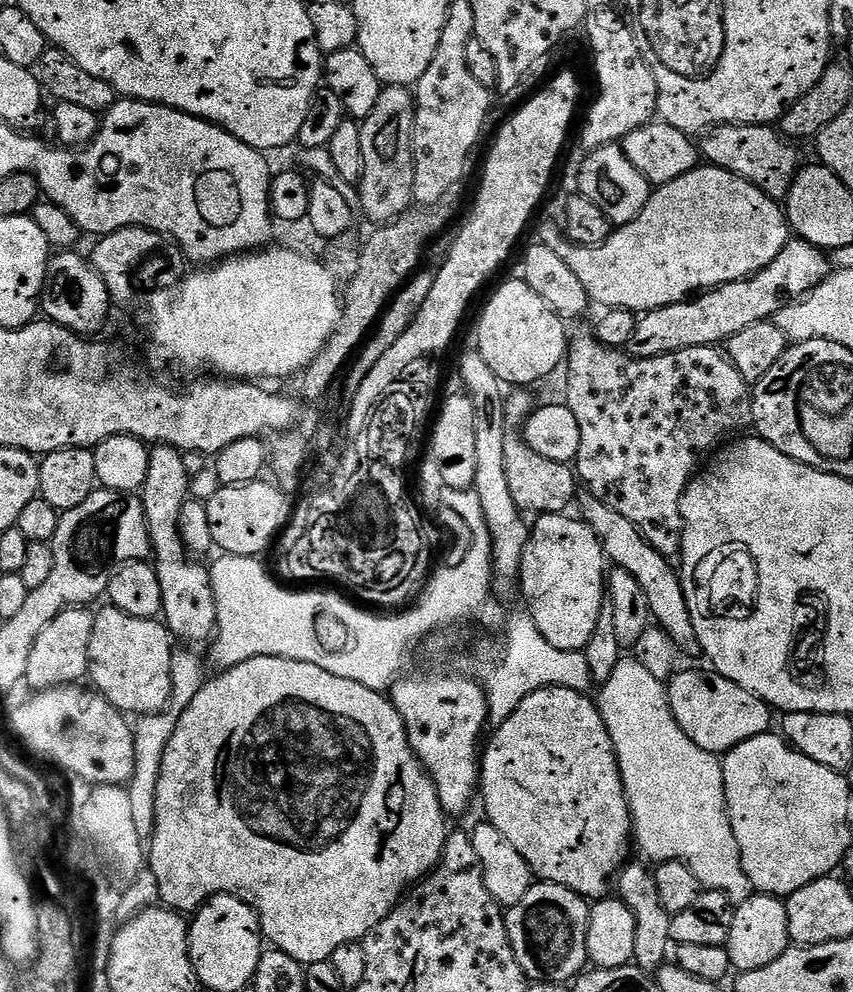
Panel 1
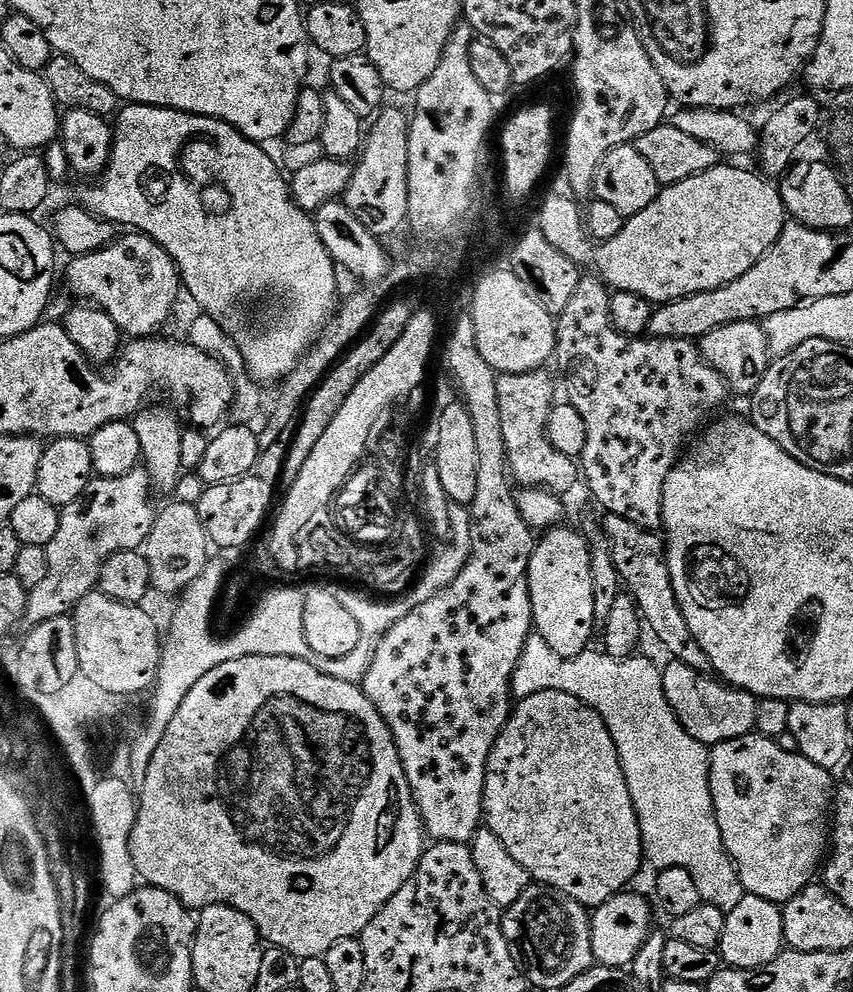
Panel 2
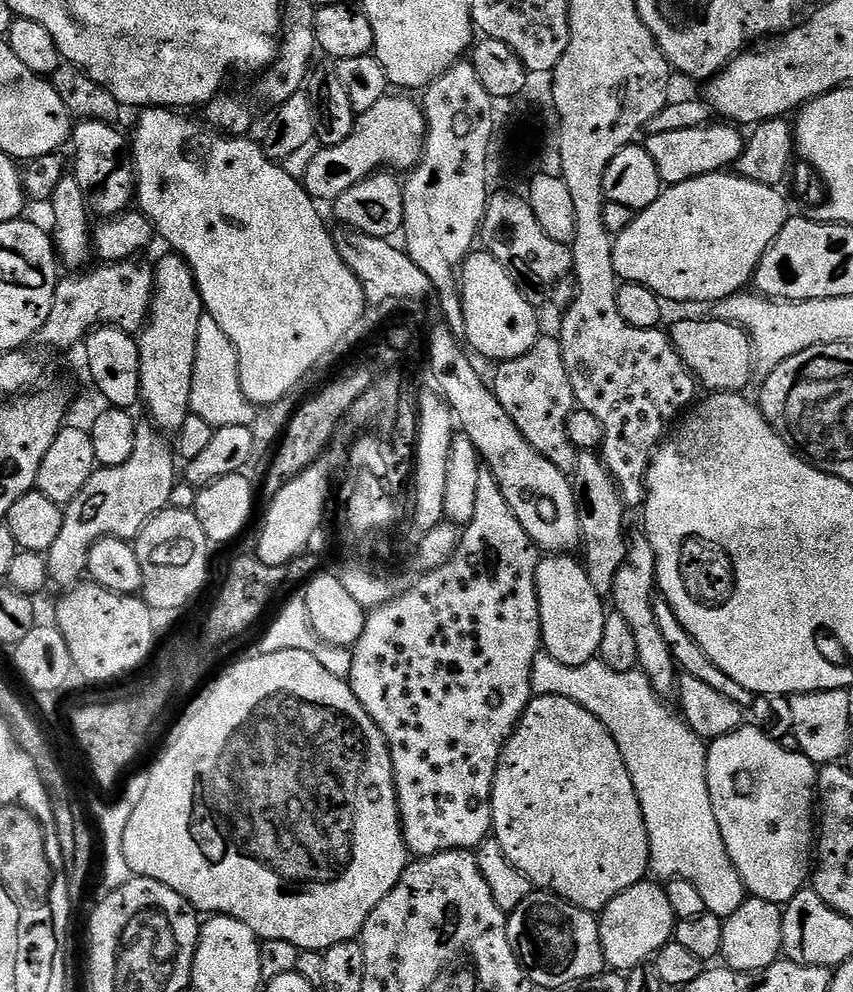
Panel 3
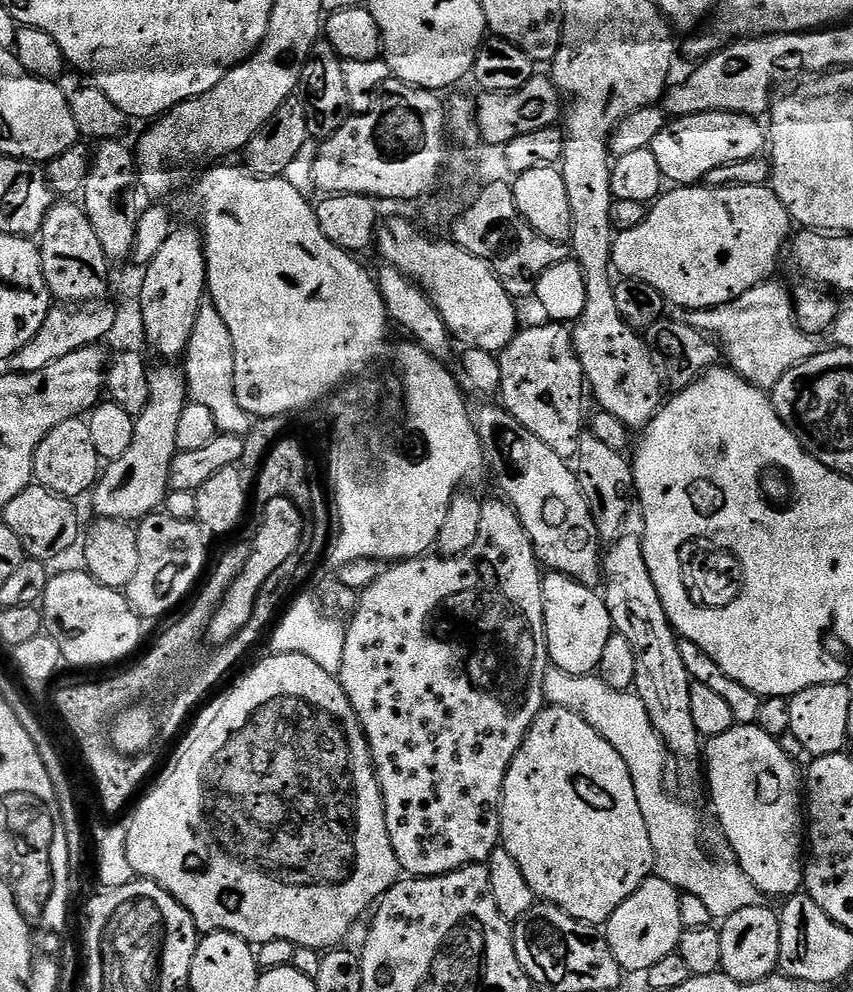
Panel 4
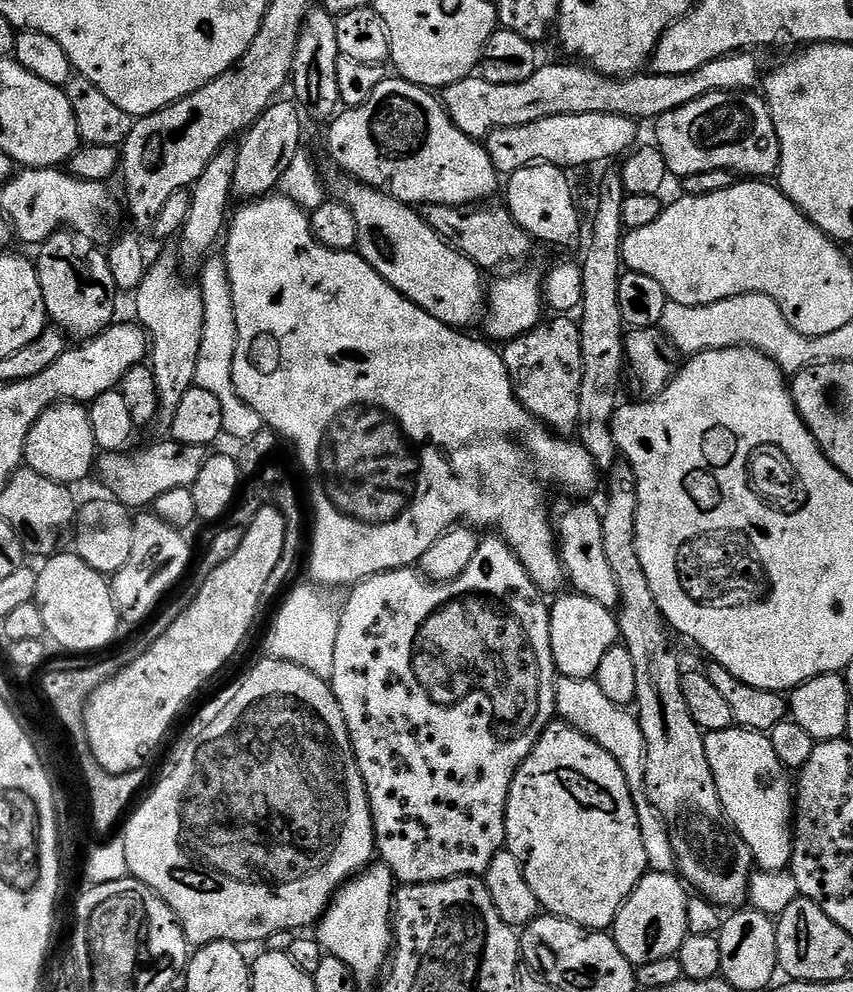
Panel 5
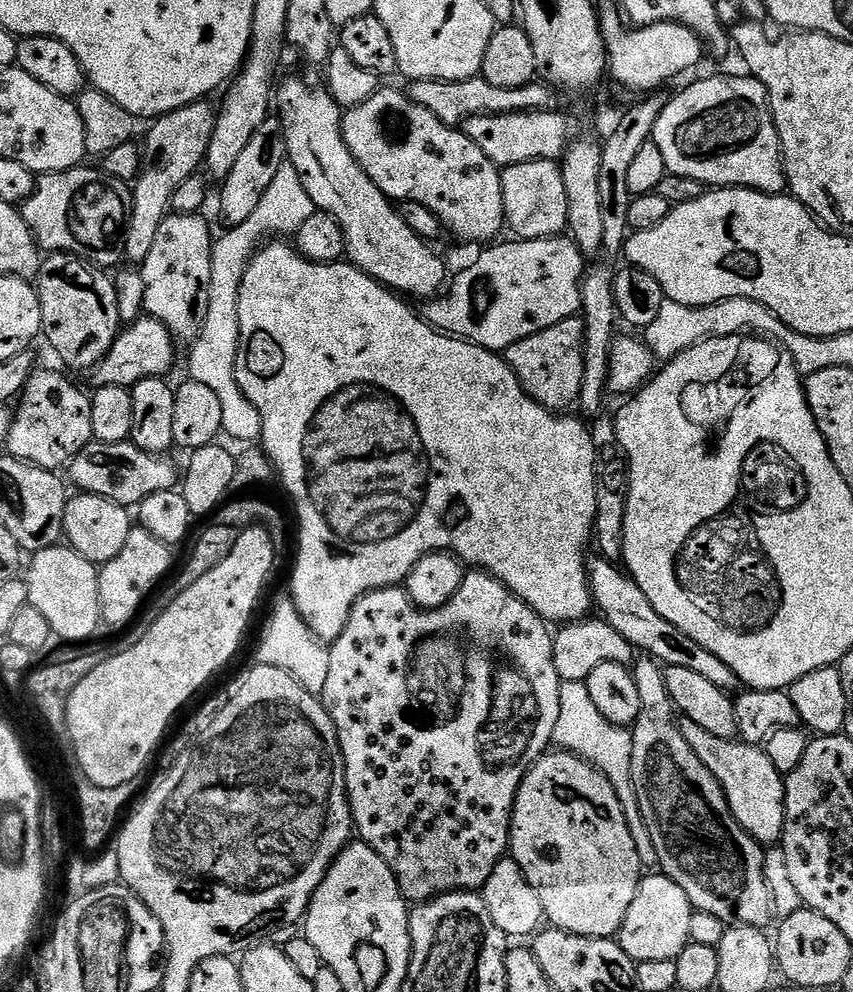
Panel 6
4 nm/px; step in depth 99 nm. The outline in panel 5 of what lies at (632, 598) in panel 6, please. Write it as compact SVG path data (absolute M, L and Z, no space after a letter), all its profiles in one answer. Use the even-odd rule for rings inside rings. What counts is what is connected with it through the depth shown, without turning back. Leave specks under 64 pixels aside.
M572 502L569 508L564 508L560 512L560 517L555 517L554 531L558 541L558 551L560 562L564 566L564 575L569 585L573 584L575 591L581 596L590 598L598 602L598 606L606 606L615 609L620 602L618 594L618 582L614 582L614 573L610 571L610 565L606 563L606 549L602 542L602 522L600 521L601 513L596 512L588 502Z

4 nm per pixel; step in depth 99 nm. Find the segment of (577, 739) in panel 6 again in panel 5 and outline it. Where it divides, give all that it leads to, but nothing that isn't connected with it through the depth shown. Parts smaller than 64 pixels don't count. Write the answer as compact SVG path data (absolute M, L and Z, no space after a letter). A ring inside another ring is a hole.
M592 678L557 679L556 710L563 723L571 724L582 734L586 734L591 740L598 742L598 746L602 746L602 750L606 750L606 754L610 754L610 758L614 758L614 762L618 762L618 766L622 766L622 774L626 774L626 782L630 786L634 806L638 810L638 822L642 830L642 843L646 845L649 869L654 872L672 872L676 868L676 855L668 837L668 827L664 825L664 820L658 814L658 810L654 810L644 785L646 750L639 719L625 705L610 702L610 698L606 698L606 694L602 694L602 690Z

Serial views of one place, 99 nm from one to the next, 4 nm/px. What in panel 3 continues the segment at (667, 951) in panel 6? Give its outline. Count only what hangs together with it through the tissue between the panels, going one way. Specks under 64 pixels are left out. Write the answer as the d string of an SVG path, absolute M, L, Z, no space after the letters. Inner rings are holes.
M641 882L618 894L599 913L604 963L611 971L627 974L647 965L673 939L676 915L667 891L659 883Z

